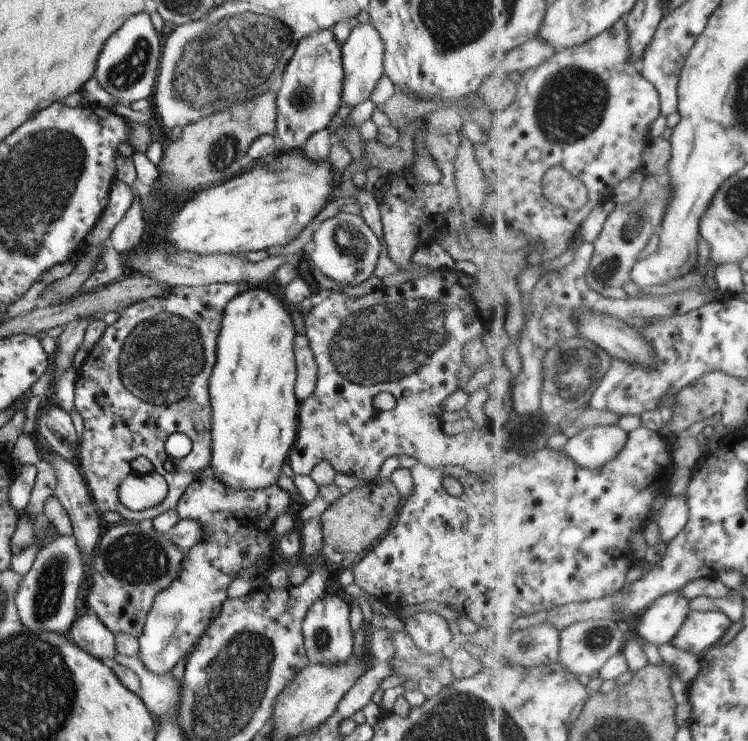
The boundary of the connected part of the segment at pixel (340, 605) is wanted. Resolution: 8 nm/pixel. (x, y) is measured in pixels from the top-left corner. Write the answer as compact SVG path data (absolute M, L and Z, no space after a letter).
M327 593L309 606L300 627L302 644L309 664L335 667L348 662L348 659L352 656L353 636L348 615L349 606L341 598Z

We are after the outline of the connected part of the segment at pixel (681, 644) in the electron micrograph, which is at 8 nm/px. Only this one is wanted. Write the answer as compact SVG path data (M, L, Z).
M691 611L672 644L702 658L731 624L722 611Z

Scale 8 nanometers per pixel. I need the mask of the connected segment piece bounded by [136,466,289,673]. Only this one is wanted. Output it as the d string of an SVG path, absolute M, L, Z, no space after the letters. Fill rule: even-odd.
M209 466L197 476L197 479L193 483L189 484L189 487L183 492L183 495L177 502L174 510L179 519L190 519L195 523L198 523L204 531L202 533L204 538L201 541L198 541L198 544L194 545L189 551L185 552L185 559L181 564L181 569L179 575L176 577L176 580L173 580L173 583L168 588L165 588L165 591L161 590L158 592L158 594L154 597L152 608L146 615L146 620L142 626L140 636L136 639L136 642L138 643L138 654L136 658L143 664L143 666L145 666L147 671L153 673L170 672L173 666L175 666L175 664L181 661L181 658L185 656L185 652L188 650L191 652L193 644L195 644L195 642L197 642L197 640L203 635L203 632L207 629L207 626L220 612L221 604L226 600L225 588L235 578L236 572L242 567L249 567L250 565L253 565L261 556L269 553L270 543L273 542L272 540L274 538L272 533L272 523L277 516L283 515L284 513L286 514L288 507L288 493L281 490L281 488L278 488L276 484L257 491L231 491L230 489L225 489L218 481L214 480Z

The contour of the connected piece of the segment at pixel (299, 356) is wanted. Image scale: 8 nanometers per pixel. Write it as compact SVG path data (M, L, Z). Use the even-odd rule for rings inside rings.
M294 334L292 350L296 369L294 396L297 402L301 402L307 396L310 396L315 389L317 377L316 365L305 335Z

